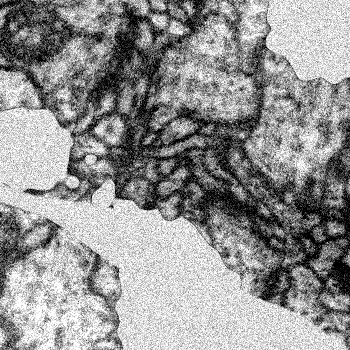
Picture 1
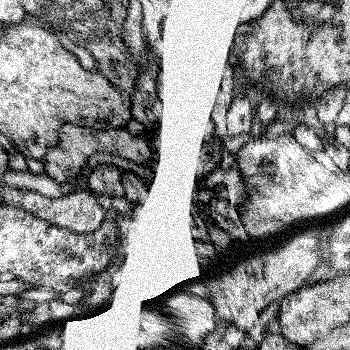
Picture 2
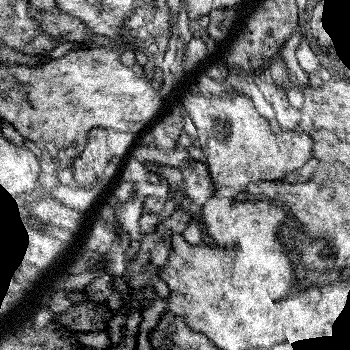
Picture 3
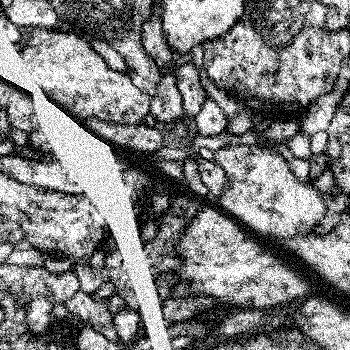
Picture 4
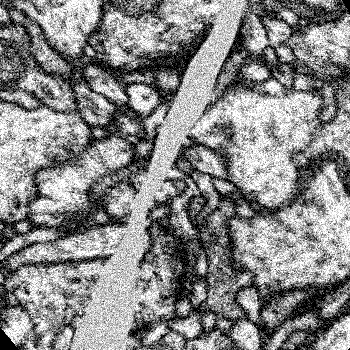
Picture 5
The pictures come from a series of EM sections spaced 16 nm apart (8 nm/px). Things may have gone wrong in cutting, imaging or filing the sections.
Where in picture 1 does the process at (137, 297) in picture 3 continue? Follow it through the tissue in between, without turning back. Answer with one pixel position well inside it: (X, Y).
(334, 227)

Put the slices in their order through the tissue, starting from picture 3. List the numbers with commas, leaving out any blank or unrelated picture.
3, 2, 5, 4, 1

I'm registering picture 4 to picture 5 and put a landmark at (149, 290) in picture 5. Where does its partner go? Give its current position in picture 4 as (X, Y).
(78, 224)

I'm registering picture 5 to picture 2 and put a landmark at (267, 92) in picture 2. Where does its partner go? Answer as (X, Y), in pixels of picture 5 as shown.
(157, 67)

